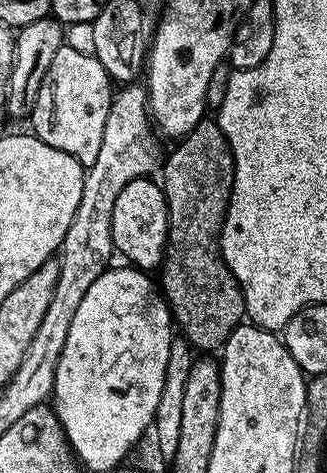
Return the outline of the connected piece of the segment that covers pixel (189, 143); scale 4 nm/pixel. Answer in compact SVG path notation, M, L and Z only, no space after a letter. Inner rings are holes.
M216 120L200 121L186 137L180 138L173 150L168 150L159 170L159 184L166 197L169 233L166 235L165 255L159 266L159 288L169 305L180 336L189 341L194 350L220 350L225 340L242 324L245 297L241 293L235 275L227 267L221 254L221 228L229 210L233 194L235 163L229 141L223 135Z

